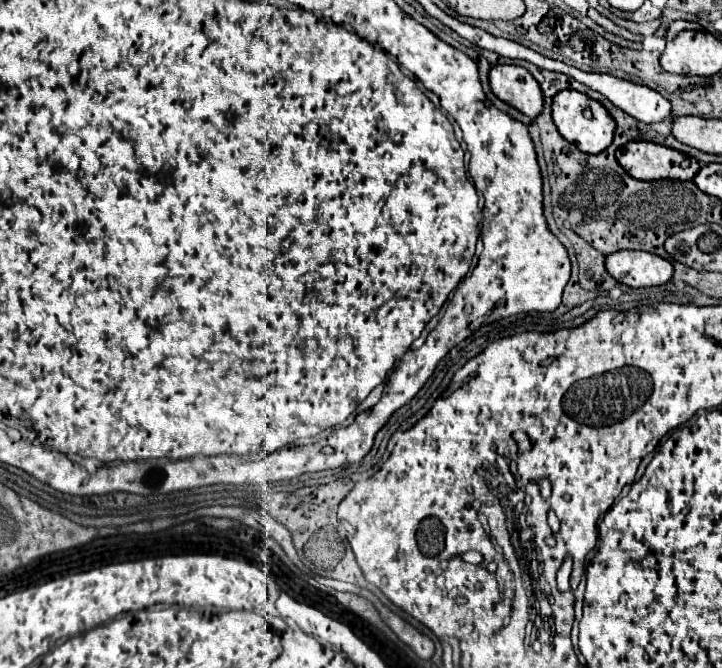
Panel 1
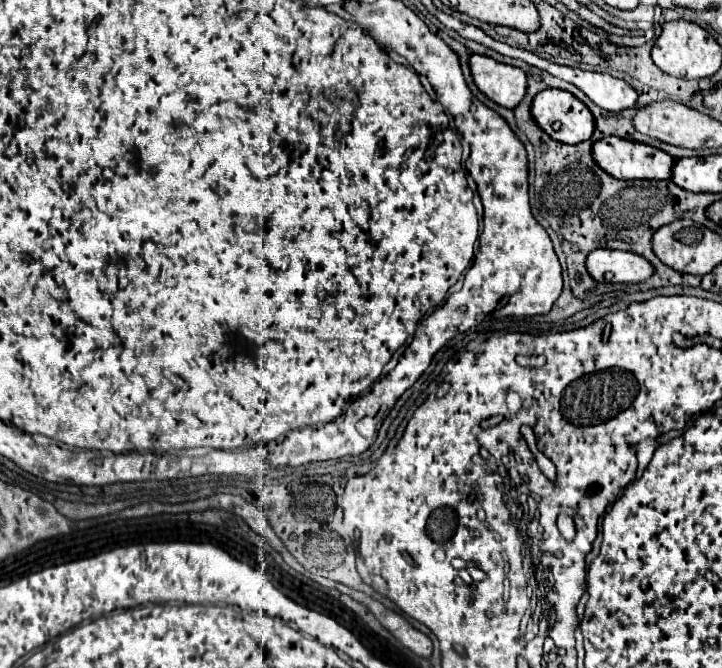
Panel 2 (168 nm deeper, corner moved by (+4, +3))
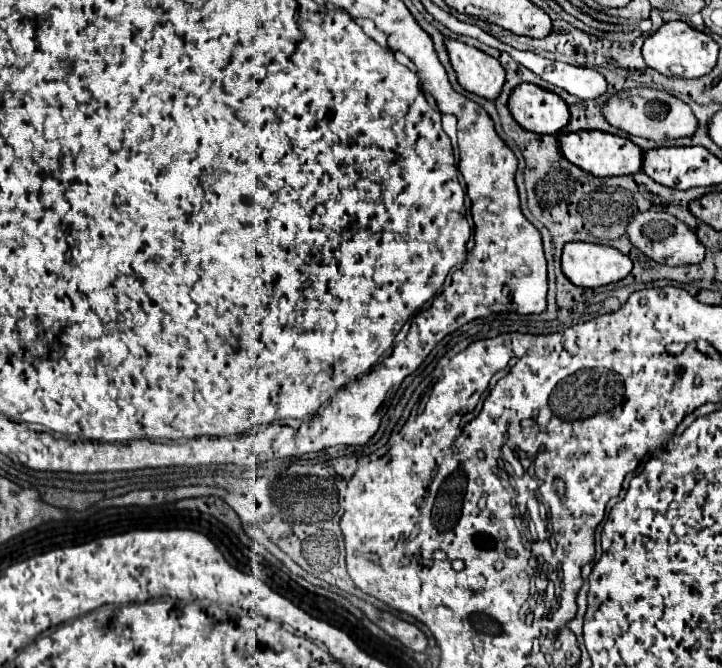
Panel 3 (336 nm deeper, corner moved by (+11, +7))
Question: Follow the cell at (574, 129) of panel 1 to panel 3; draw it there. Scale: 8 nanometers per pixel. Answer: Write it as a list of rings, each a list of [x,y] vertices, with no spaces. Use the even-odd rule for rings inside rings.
[[[536,84],[516,86],[508,108],[522,128],[536,134],[558,134],[570,122],[568,104],[558,94]]]

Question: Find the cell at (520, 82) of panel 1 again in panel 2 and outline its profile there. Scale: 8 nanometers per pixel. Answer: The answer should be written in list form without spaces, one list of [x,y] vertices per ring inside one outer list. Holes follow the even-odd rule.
[[[471,54],[469,68],[477,88],[499,106],[515,108],[527,92],[525,72],[515,66],[501,64],[487,56]]]

